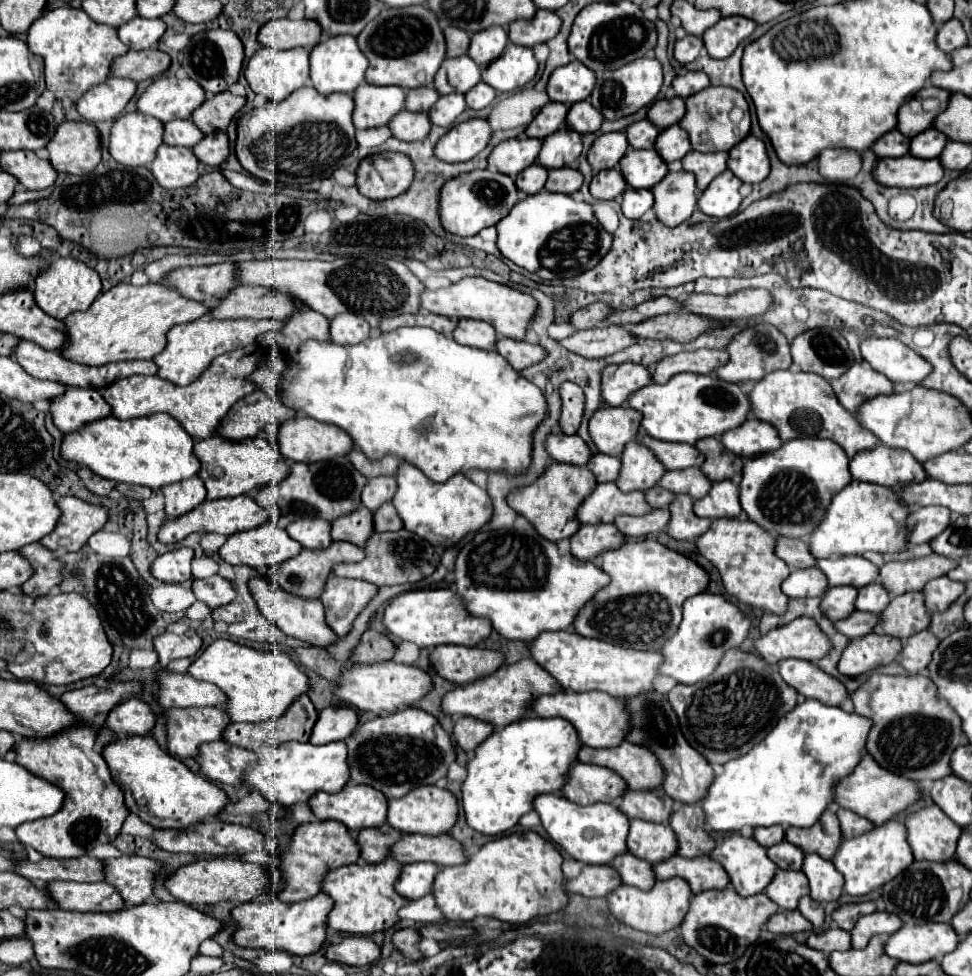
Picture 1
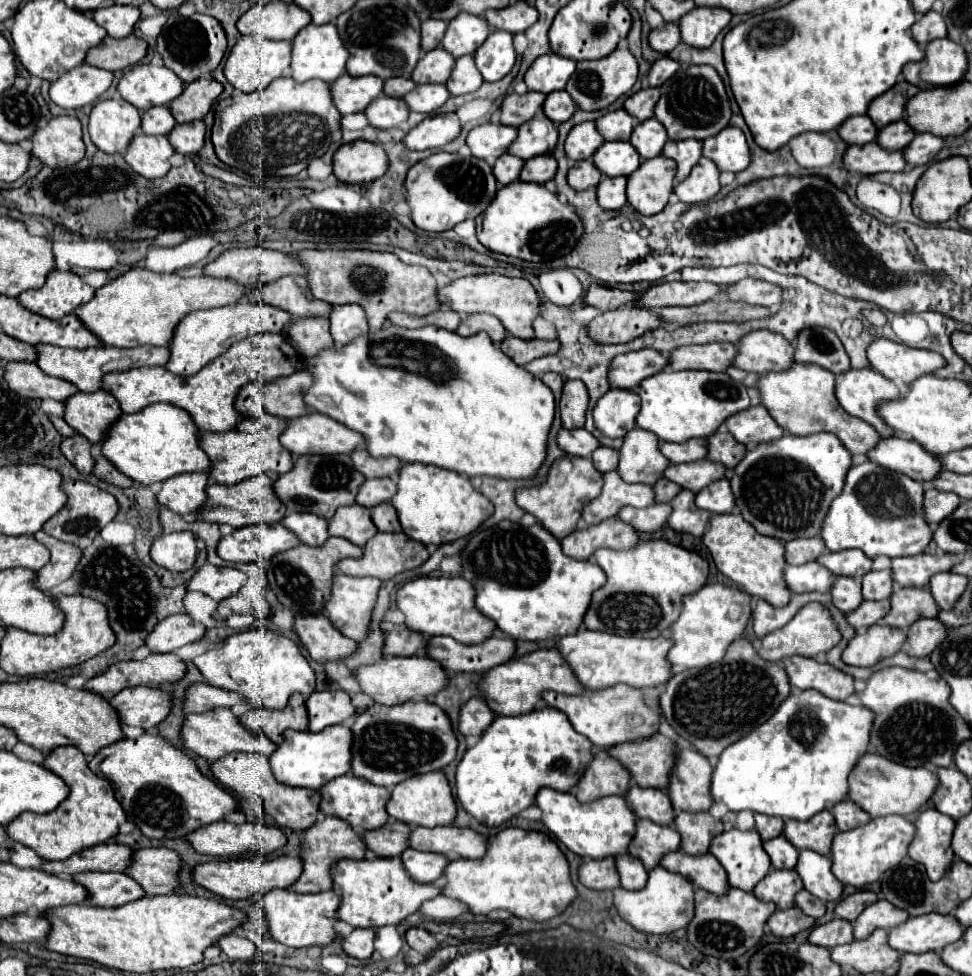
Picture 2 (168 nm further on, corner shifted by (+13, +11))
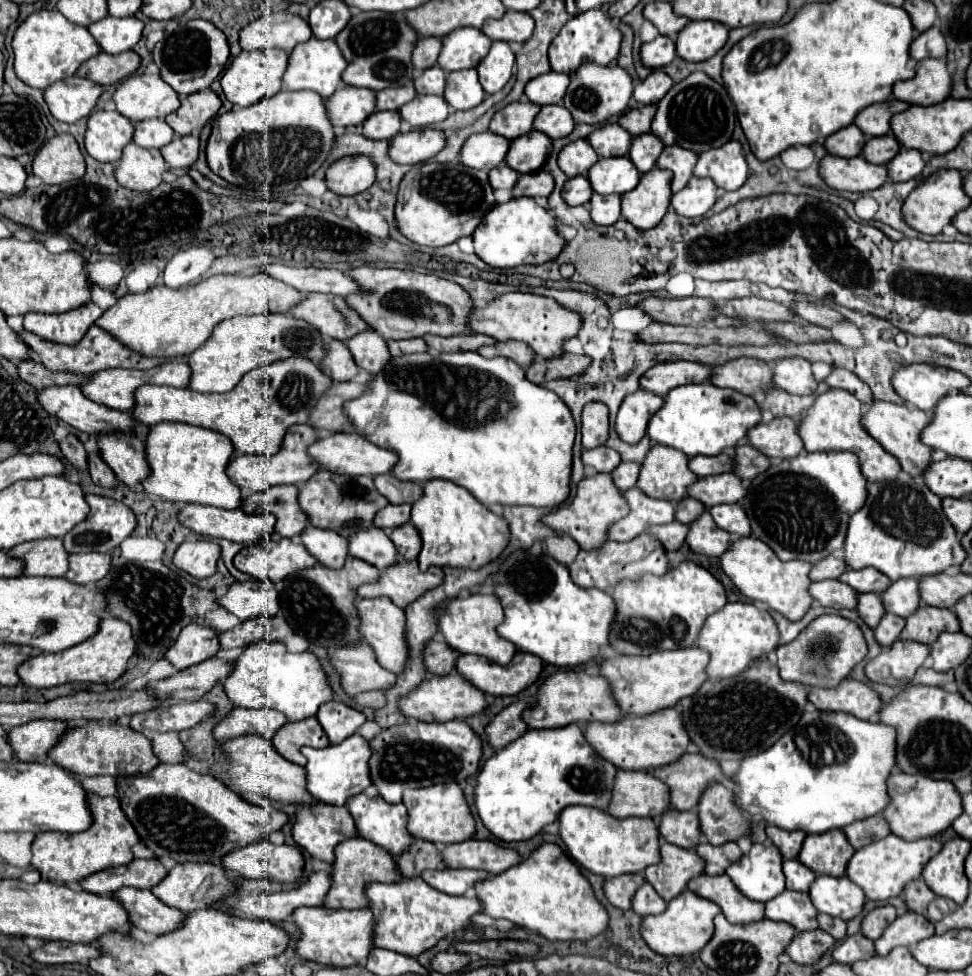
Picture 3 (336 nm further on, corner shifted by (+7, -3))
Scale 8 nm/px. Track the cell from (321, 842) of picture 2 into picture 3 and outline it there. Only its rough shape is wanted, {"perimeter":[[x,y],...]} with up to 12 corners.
{"perimeter":[[336,844],[326,908],[364,908],[370,882],[396,882],[390,854]]}

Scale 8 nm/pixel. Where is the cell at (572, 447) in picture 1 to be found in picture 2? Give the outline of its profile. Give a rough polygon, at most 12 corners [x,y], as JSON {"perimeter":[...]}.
{"perimeter":[[562,428],[558,446],[570,456],[590,456],[600,442],[584,428]]}

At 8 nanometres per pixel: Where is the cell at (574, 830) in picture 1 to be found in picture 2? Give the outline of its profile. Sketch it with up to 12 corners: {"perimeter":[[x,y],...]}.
{"perimeter":[[542,788],[542,822],[574,854],[628,852],[636,814],[626,798],[582,804]]}

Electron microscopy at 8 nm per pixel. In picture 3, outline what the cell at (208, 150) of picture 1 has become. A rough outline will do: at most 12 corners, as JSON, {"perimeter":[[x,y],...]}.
{"perimeter":[[176,136],[160,148],[168,168],[190,168],[200,138]]}

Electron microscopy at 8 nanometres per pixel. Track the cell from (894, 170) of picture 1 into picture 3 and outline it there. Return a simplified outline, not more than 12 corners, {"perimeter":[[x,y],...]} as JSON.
{"perimeter":[[826,156],[828,186],[870,192],[888,180],[886,166],[864,156]]}

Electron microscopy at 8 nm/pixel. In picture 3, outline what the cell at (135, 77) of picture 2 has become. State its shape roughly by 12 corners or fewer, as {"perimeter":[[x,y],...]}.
{"perimeter":[[160,76],[126,78],[116,110],[132,122],[166,118],[180,98]]}

